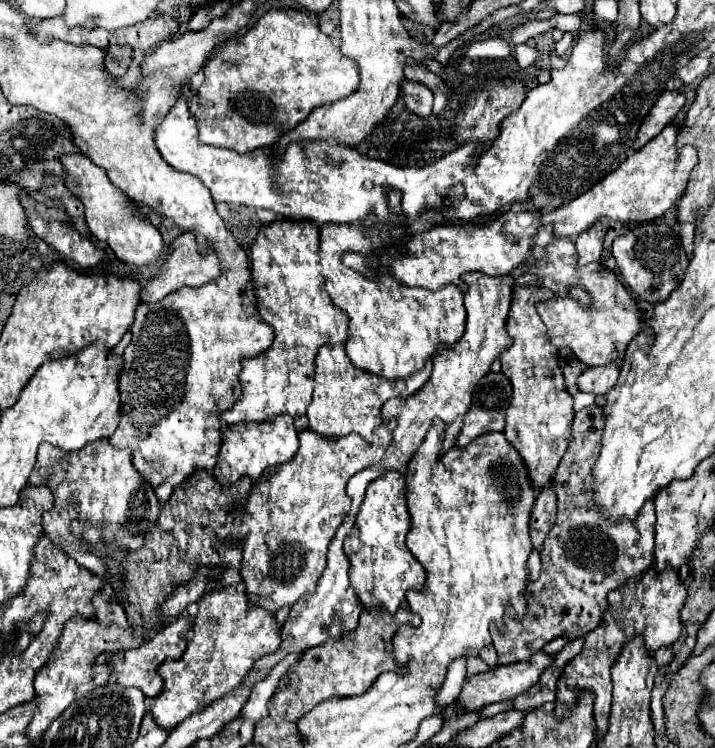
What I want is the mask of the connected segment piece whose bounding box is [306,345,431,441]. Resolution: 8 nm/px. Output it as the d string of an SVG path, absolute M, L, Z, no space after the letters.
M325 345L317 353L315 361L315 391L313 399L307 408L306 416L309 417L309 427L321 435L341 437L349 433L359 433L363 439L371 441L373 429L381 425L381 407L387 399L393 397L409 397L415 391L419 391L431 375L431 363L425 363L417 375L411 375L411 379L381 379L377 375L369 375L361 369L357 369L349 355L345 353L343 345Z

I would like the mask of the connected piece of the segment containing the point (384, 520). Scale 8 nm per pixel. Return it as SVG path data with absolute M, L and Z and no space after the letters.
M385 471L385 475L369 483L365 501L355 515L355 527L343 543L343 551L351 563L351 585L367 609L385 605L395 613L405 603L405 593L409 589L423 589L425 569L405 547L409 527L411 519L405 507L405 473Z

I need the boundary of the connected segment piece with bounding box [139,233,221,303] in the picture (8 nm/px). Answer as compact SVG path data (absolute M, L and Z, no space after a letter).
M181 233L171 245L169 245L169 253L167 253L167 259L161 267L161 271L147 281L147 285L143 287L141 291L141 301L145 303L157 303L161 301L165 295L177 291L177 289L183 289L183 287L199 287L215 277L219 277L221 269L219 269L219 259L213 251L209 251L209 255L201 257L199 251L197 251L197 243L195 243L195 237L191 233Z

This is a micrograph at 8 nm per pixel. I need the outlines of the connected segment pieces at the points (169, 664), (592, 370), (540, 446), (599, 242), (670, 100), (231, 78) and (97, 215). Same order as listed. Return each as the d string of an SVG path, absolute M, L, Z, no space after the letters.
M243 581L205 593L197 605L199 613L195 617L193 639L189 641L181 659L163 661L159 667L159 675L163 677L165 687L149 707L155 721L167 731L215 699L239 687L253 663L259 657L277 651L281 645L281 629L273 619L273 611L253 607L245 595Z
M615 363L605 367L589 367L577 379L577 387L579 391L585 391L585 393L605 395L605 391L609 391L609 387L617 383L617 377L619 377L619 367Z
M515 287L511 311L507 317L507 333L513 337L513 345L499 357L503 363L501 371L513 385L513 397L507 407L507 425L503 433L521 455L529 471L529 483L533 483L537 489L543 489L551 483L557 465L569 447L575 415L573 397L569 395L555 361L559 357L559 349L549 343L547 327L535 309L539 301L551 297L553 291L543 287Z
M601 219L601 223L593 223L585 235L577 237L577 251L579 251L579 265L587 265L593 261L601 259L601 249L603 249L603 237L607 233L609 219Z
M665 91L661 99L653 105L653 111L645 115L645 121L641 123L641 131L637 133L637 143L633 143L635 149L641 149L645 143L649 143L653 137L661 133L661 129L671 123L671 119L679 113L679 109L685 105L685 97L679 91Z
M273 7L259 17L259 21L245 33L229 39L219 47L203 67L205 79L197 91L199 107L195 113L199 141L205 145L233 149L237 153L269 147L277 141L277 135L291 131L297 123L325 103L345 99L359 85L359 67L353 59L347 59L333 41L321 33L319 25L303 11L285 11Z
M81 153L61 155L61 165L65 167L65 187L85 205L89 231L99 241L105 241L113 249L117 259L143 267L155 263L161 257L163 241L157 227L143 215L141 207L131 203L131 199L109 181L107 173L101 167L97 167L89 157Z

